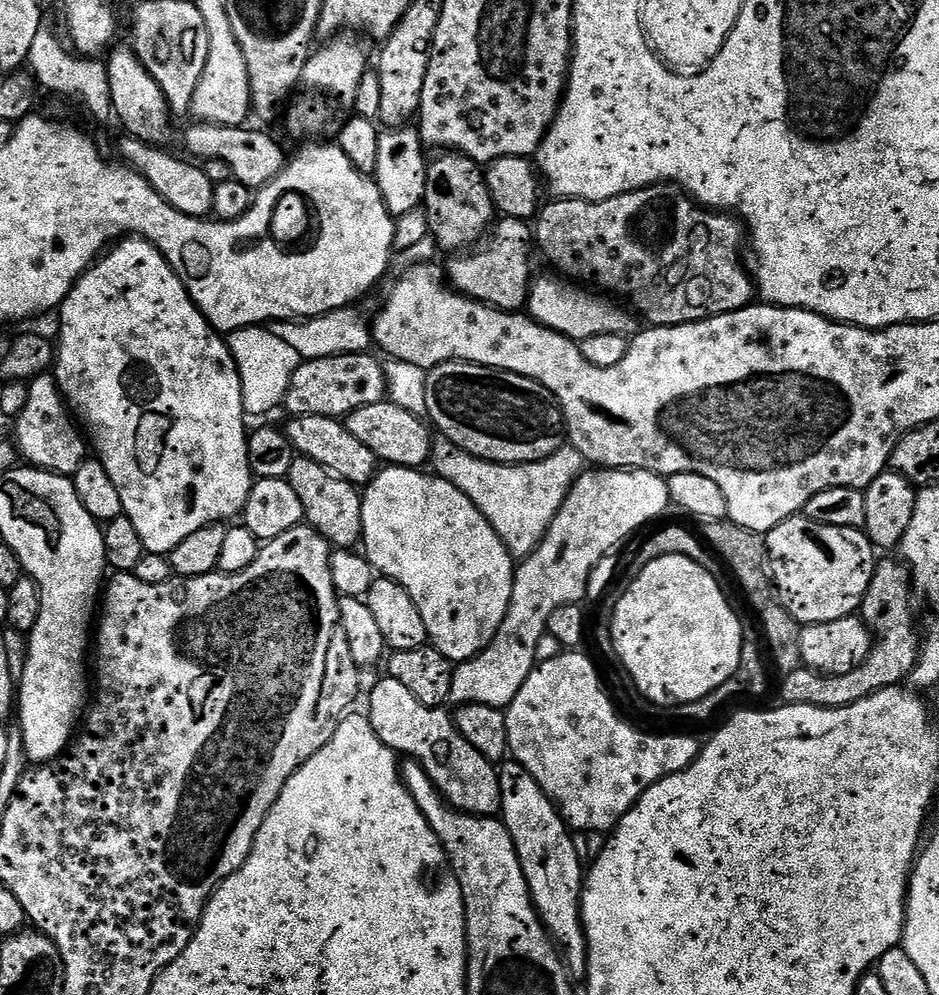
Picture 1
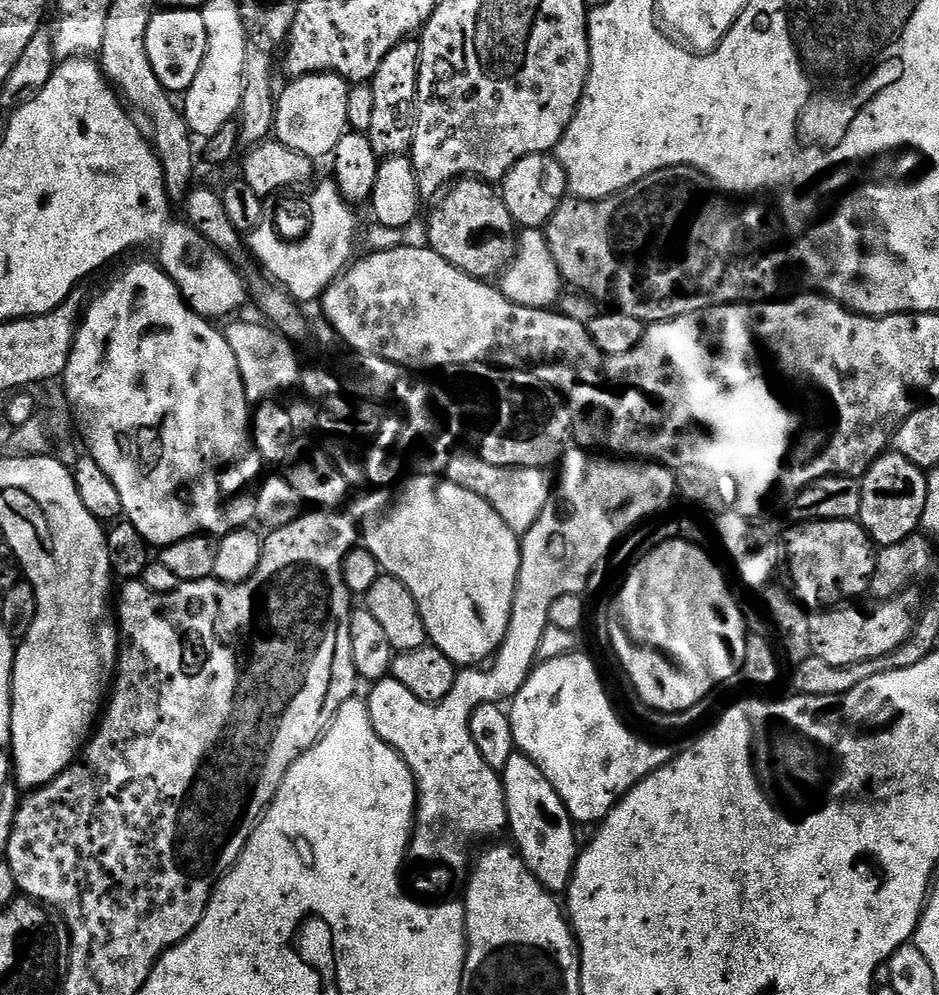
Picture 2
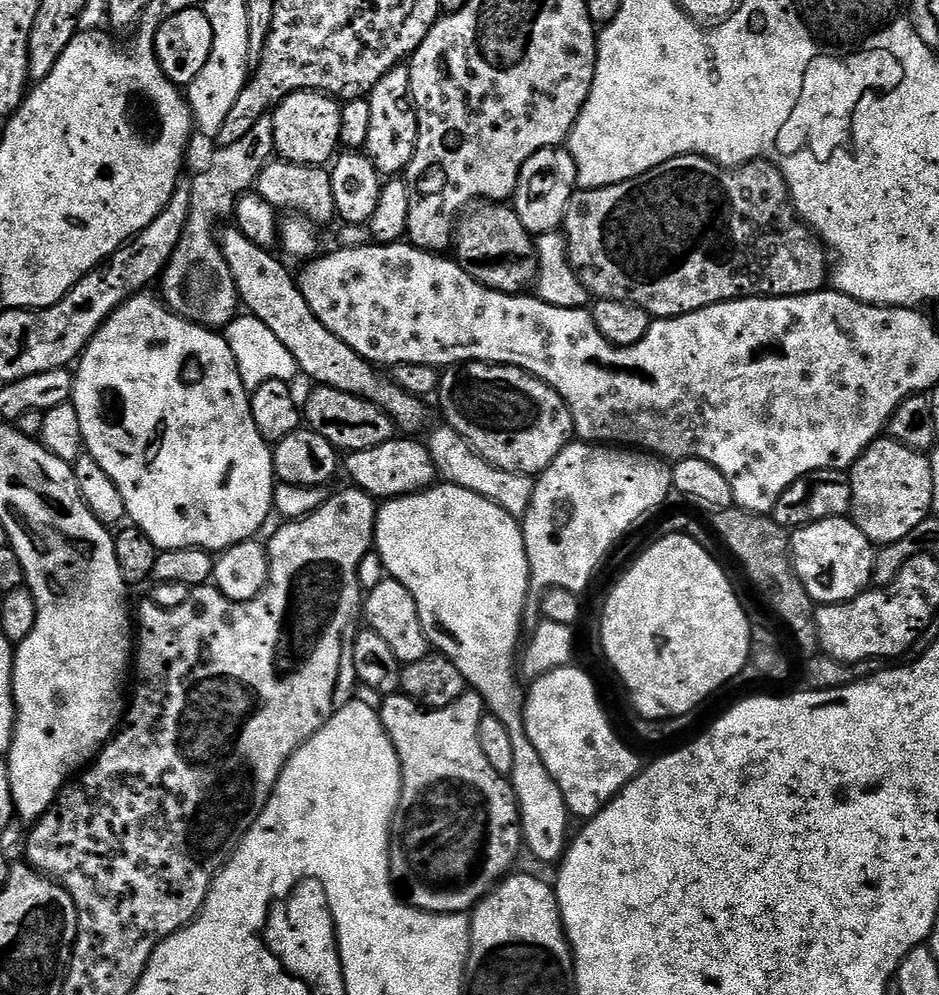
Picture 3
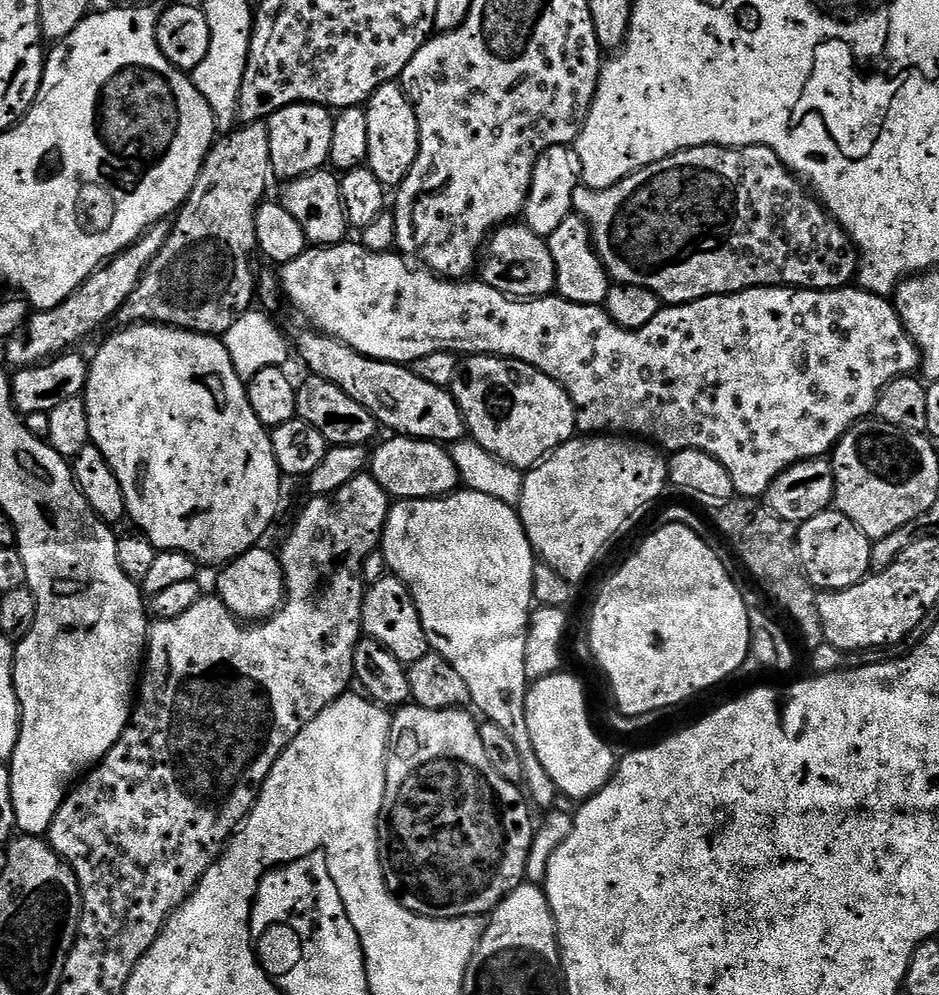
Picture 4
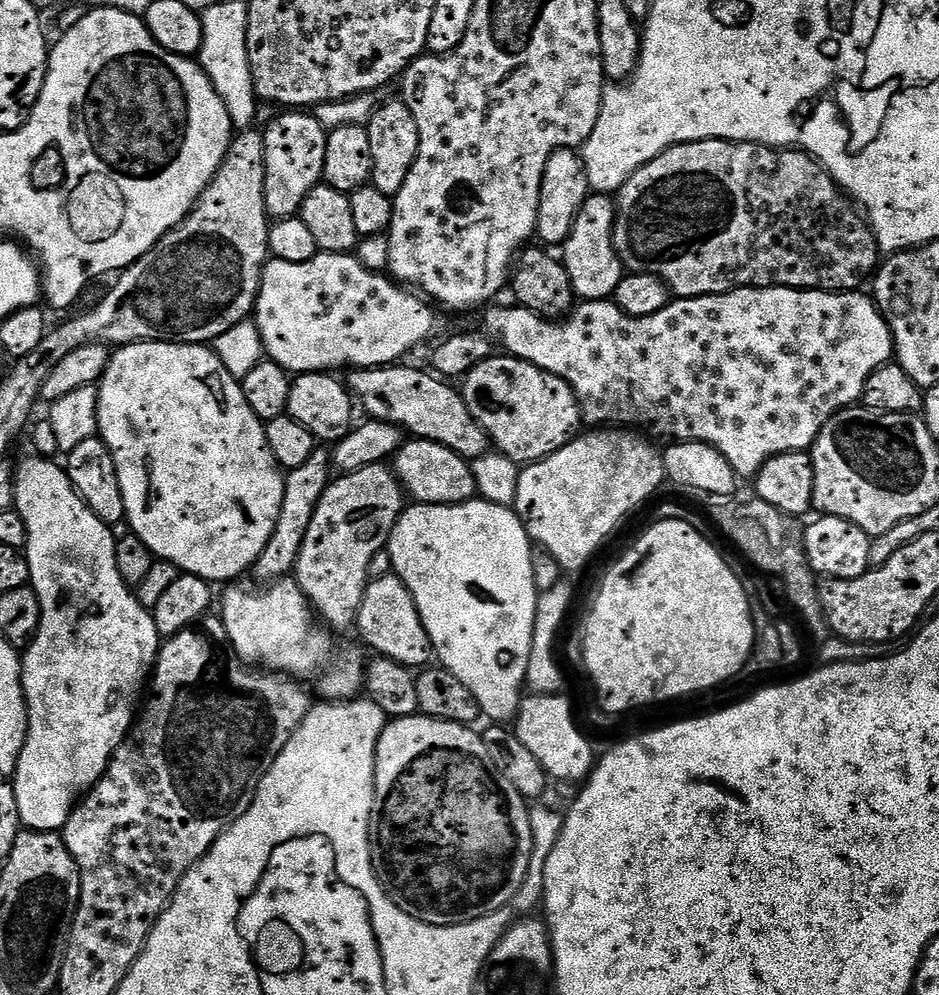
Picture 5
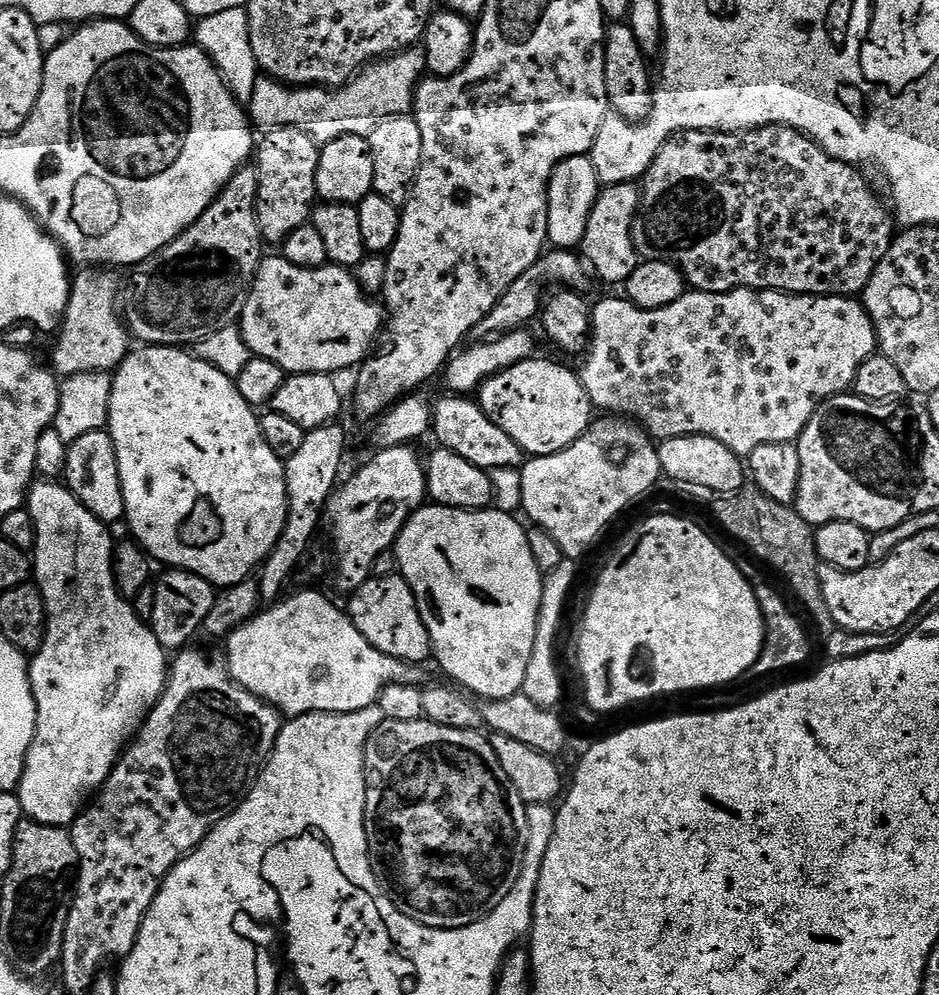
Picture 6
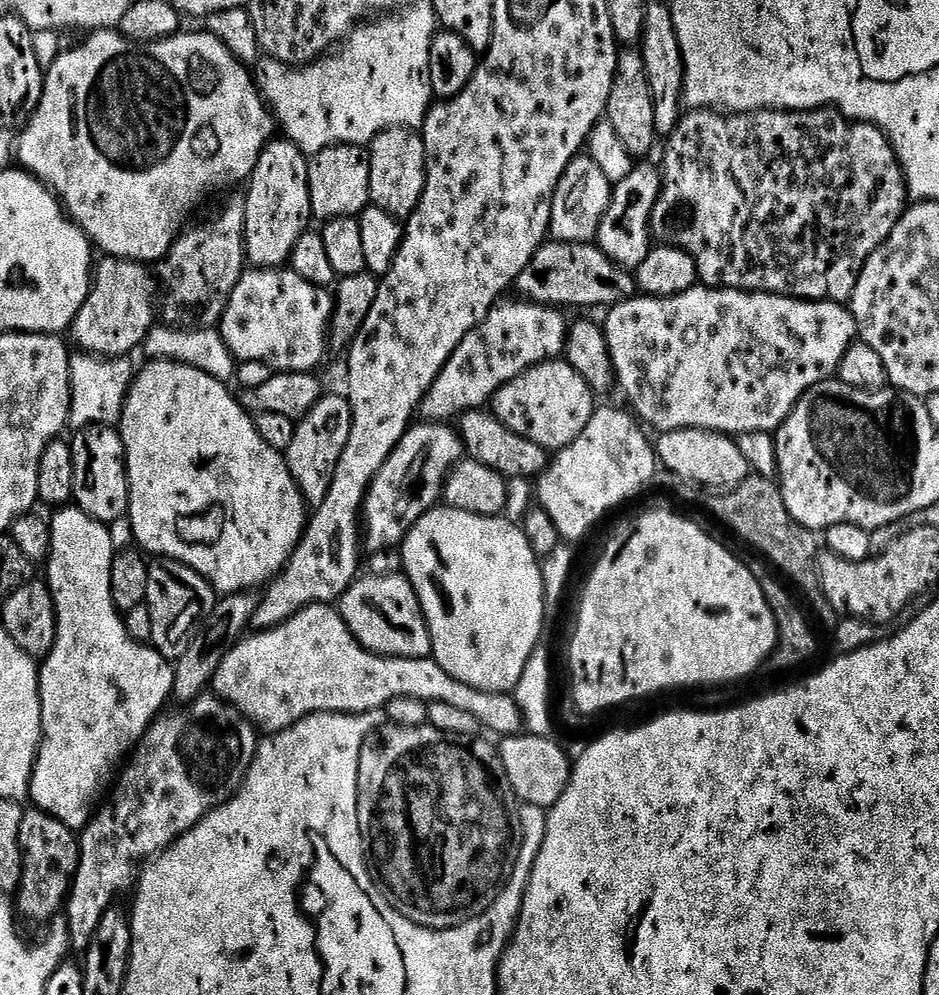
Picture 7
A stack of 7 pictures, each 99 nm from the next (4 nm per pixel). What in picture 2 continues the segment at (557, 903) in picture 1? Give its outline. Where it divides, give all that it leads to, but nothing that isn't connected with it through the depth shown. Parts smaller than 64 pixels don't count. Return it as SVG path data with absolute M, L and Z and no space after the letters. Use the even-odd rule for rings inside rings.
M522 751L512 753L510 762L506 762L502 773L504 801L508 811L507 831L512 832L514 847L520 854L534 878L544 891L553 894L567 893L572 882L572 869L578 864L576 832L571 814L566 810L558 790L550 786L546 774L534 766L534 762Z

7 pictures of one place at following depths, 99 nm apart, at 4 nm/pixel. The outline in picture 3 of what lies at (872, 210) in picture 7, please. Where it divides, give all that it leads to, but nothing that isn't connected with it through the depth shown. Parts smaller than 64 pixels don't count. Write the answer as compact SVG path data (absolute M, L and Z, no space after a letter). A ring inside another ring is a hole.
M675 156L673 160L667 160L665 164L659 164L656 168L652 168L649 172L643 172L638 178L630 178L626 182L618 182L614 186L606 186L605 188L585 188L578 190L570 198L570 206L564 215L562 225L564 239L568 241L568 260L572 263L573 270L578 274L578 278L586 286L586 290L593 297L601 300L621 300L627 304L638 306L642 310L646 310L654 318L671 318L673 316L685 316L691 312L697 312L699 308L705 308L711 304L724 304L728 300L742 300L750 296L806 296L809 292L819 292L829 283L830 280L830 256L826 251L821 239L808 227L807 224L801 222L791 203L788 194L788 184L784 180L779 167L775 164L767 162L753 162L750 164L742 164L739 168L724 168L721 164L715 164L713 160L707 160L704 156Z

